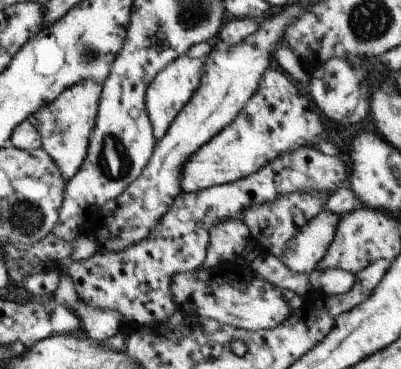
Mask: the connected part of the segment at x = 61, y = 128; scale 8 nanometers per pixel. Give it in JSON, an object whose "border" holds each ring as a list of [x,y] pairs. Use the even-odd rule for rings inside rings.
{"border":[[[81,81],[81,84],[65,89],[52,104],[37,109],[30,118],[32,124],[36,126],[37,133],[41,135],[41,148],[53,159],[53,163],[57,165],[57,169],[67,182],[81,169],[85,161],[91,132],[95,127],[103,84]]]}

